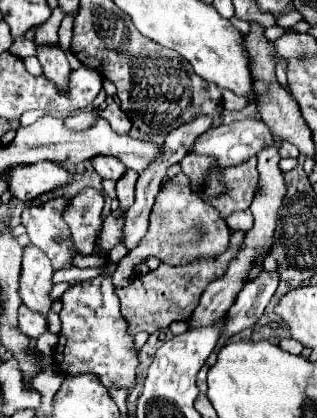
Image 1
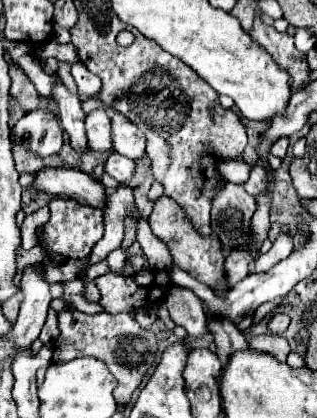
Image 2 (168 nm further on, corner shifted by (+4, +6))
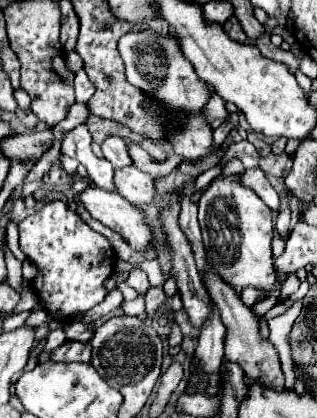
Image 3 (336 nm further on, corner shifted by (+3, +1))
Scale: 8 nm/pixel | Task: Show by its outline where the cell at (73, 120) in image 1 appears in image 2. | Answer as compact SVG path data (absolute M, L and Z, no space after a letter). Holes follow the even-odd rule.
M98 108L86 116L86 134L88 134L88 146L92 150L98 150L98 152L112 150L110 118L104 108Z

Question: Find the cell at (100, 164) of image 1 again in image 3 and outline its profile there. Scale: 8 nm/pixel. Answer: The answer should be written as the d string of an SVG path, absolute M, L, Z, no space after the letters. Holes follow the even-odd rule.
M135 165L121 167L115 171L115 189L135 207L143 207L145 203L151 203L155 193L153 177L139 171Z

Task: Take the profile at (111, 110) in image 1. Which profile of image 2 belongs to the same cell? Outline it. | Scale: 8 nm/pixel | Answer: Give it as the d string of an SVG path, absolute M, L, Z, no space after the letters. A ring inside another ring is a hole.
M112 112L112 138L116 152L132 160L140 160L146 148L146 136L126 116Z

